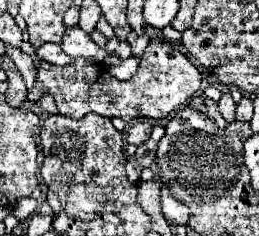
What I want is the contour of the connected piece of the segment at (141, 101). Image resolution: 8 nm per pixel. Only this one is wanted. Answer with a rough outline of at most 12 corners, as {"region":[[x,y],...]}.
{"region":[[152,39],[128,81],[92,59],[38,61],[26,101],[70,119],[166,119],[202,85],[178,43]]}

